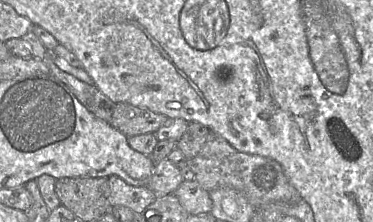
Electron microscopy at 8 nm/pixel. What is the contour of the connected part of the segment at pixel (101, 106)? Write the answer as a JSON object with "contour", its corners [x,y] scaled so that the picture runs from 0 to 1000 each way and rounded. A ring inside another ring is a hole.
{"contour":[[[142,248],[123,257],[134,333],[177,378],[206,437],[206,446],[257,527],[292,550],[303,509],[308,464],[276,423],[252,378],[233,378],[201,351],[190,333],[158,311],[145,275]]]}

